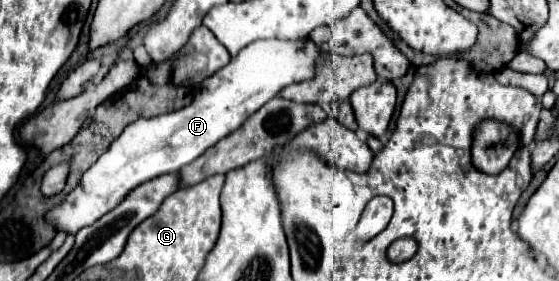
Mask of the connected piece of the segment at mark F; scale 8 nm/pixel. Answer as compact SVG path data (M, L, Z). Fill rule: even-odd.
M311 37L295 41L267 39L243 47L243 51L231 57L225 67L195 87L195 101L187 107L151 119L137 119L127 125L109 149L83 173L79 185L63 199L63 203L47 211L47 223L67 235L75 235L81 227L95 223L99 217L115 209L137 185L165 173L177 173L181 167L193 163L203 151L233 133L283 87L313 79L319 67L327 63L329 53L329 45L317 45Z

